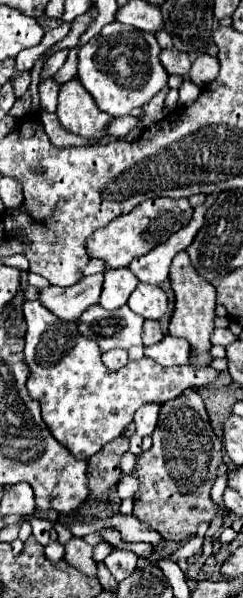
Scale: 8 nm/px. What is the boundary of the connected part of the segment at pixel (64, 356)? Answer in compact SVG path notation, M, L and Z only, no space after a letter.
M27 301L23 305L23 315L27 319L27 333L25 333L25 363L29 367L29 379L27 379L27 389L31 399L39 401L41 405L41 417L51 431L51 435L65 445L77 459L89 459L95 455L105 443L113 441L119 437L125 429L127 423L133 421L135 411L149 401L155 401L163 405L169 399L175 399L181 395L187 387L201 387L211 381L215 381L221 371L213 367L161 367L149 359L139 359L139 361L129 361L123 369L119 371L109 371L103 361L101 361L101 351L99 345L83 339L77 335L77 323L67 323L57 319L51 311L47 311L39 301Z

